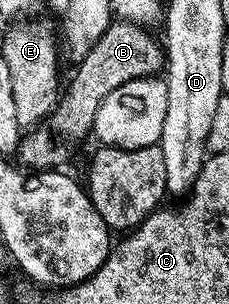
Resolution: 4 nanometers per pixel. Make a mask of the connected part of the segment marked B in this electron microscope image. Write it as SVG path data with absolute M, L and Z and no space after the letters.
M122 20L114 21L106 29L93 48L78 61L71 84L62 91L50 117L20 139L17 158L22 167L29 170L64 167L77 144L94 131L97 110L110 92L129 80L156 77L164 69L162 45L150 34L148 29Z

